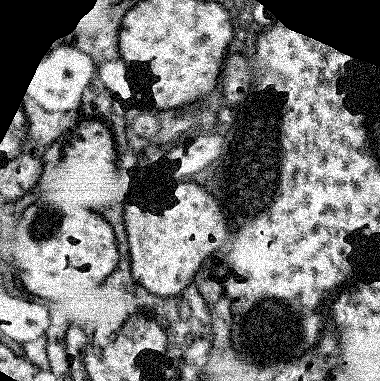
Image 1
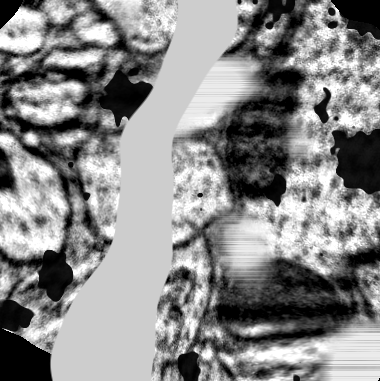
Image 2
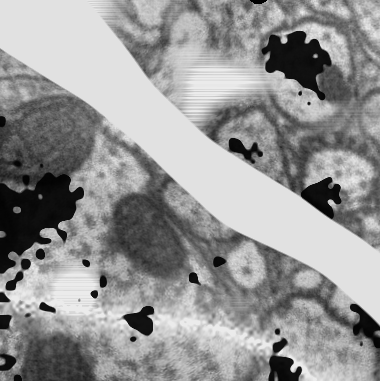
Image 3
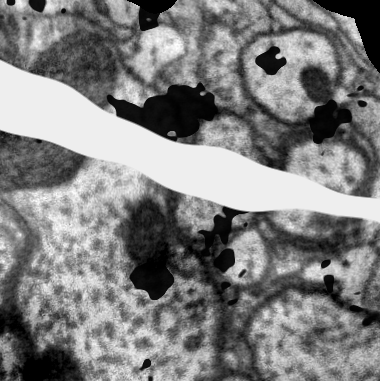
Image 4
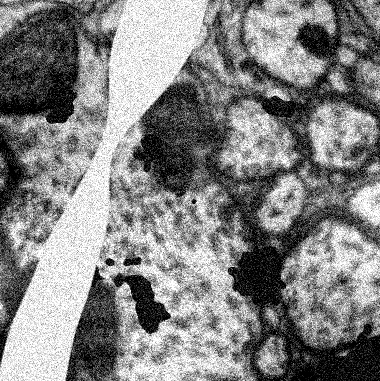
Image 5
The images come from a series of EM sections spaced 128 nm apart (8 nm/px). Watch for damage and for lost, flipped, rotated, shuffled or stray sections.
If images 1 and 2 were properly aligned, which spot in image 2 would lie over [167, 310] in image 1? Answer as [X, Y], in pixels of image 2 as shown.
[182, 261]

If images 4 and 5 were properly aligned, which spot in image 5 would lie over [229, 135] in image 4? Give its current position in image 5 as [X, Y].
[255, 121]

